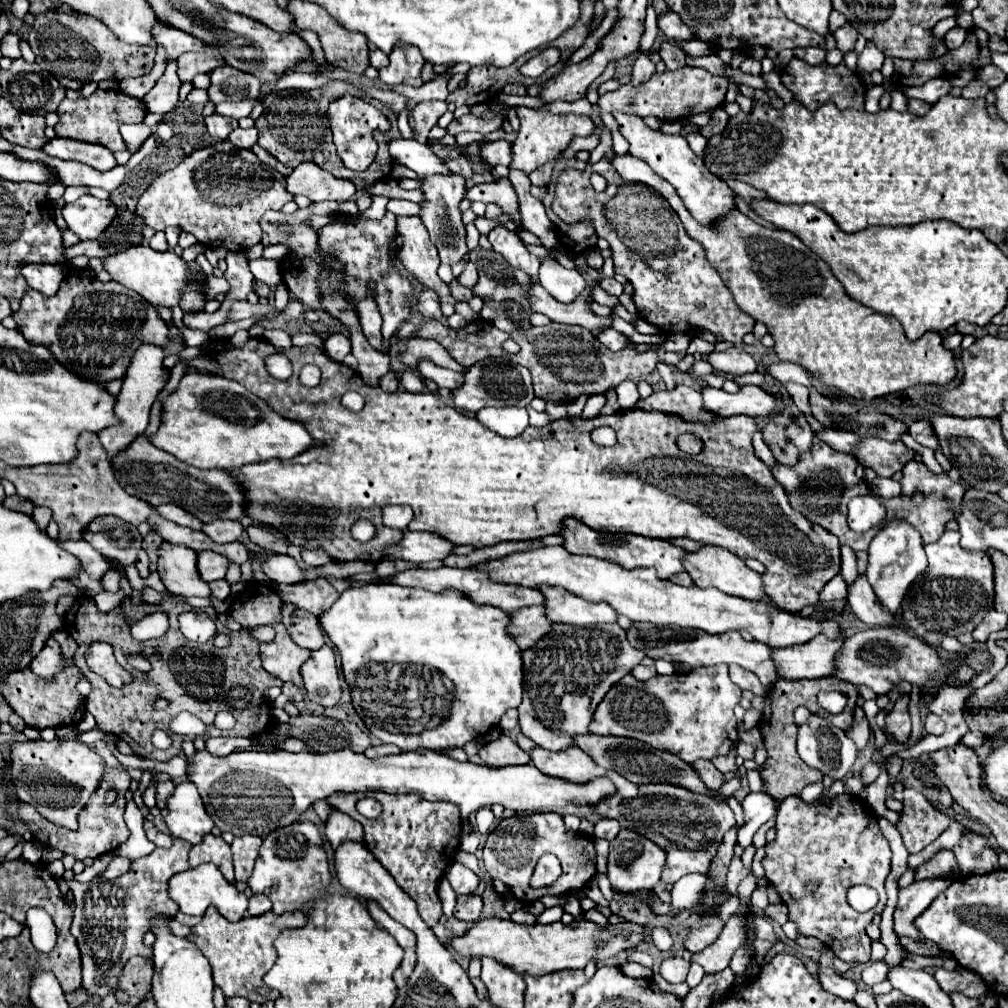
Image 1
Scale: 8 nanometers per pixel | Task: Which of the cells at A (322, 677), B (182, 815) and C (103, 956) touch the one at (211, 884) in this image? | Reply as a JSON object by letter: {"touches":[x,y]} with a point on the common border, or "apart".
{"A":"apart","B":"apart","C":{"touches":[168,888]}}

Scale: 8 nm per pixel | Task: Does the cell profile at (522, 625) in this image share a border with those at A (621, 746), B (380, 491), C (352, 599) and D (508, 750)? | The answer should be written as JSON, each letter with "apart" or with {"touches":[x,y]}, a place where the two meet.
{"A":"apart","B":"apart","C":{"touches":[509,634]},"D":"apart"}

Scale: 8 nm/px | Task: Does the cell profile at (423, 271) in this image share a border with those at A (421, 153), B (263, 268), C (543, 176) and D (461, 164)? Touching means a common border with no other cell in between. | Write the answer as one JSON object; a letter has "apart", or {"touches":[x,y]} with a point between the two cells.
{"A":"apart","B":"apart","C":"apart","D":"apart"}

